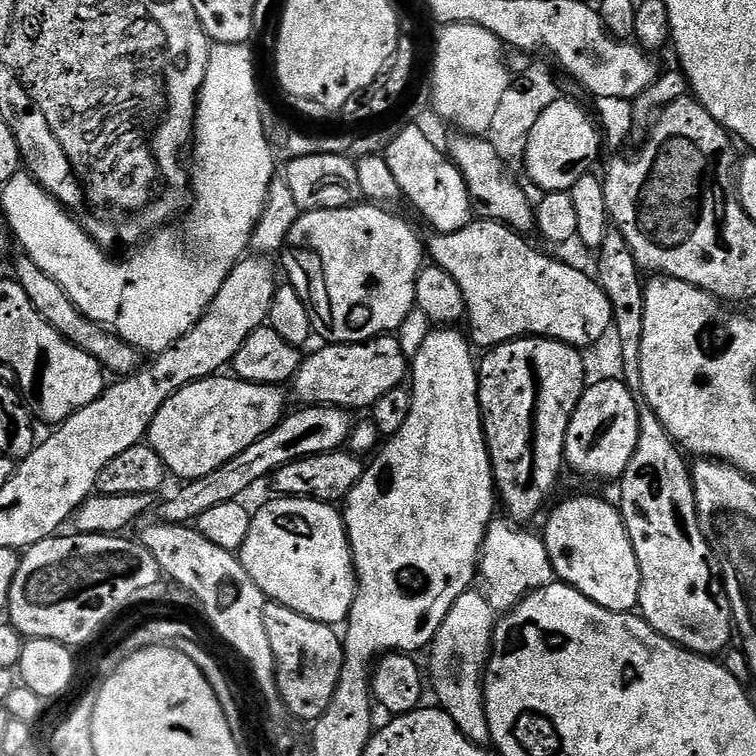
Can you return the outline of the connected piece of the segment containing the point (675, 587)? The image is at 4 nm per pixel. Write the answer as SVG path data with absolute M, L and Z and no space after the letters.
M638 403L638 418L638 446L634 450L634 458L630 458L630 466L626 466L618 481L620 516L624 519L630 542L634 546L634 554L640 563L638 612L653 630L666 639L690 650L695 656L716 658L733 643L734 621L728 592L724 588L721 573L716 569L718 560L714 555L713 545L702 534L698 522L690 464L689 461L684 461L685 453L668 433L666 426L662 426L658 414L650 405Z

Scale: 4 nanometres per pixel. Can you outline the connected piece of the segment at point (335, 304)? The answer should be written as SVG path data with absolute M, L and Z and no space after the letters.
M361 202L359 204L351 204L349 208L343 208L342 210L305 212L294 222L294 226L289 232L288 240L282 249L284 268L288 271L286 280L287 283L294 286L294 290L298 290L302 302L306 302L313 333L317 337L321 336L321 341L329 344L361 344L363 340L373 340L376 336L399 333L402 322L406 322L406 318L410 315L412 309L416 307L416 283L418 282L418 274L421 268L425 267L426 264L426 244L422 236L420 240L419 234L402 217L395 216L391 212L392 210L388 206Z

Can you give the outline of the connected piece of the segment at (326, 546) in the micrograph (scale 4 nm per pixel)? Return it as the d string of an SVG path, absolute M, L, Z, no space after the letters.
M280 496L275 499L252 512L250 534L246 534L246 542L242 542L238 553L240 565L244 567L246 574L250 574L250 578L254 578L254 582L263 590L265 597L269 601L286 606L314 622L322 622L333 626L343 625L347 621L352 609L352 603L356 597L356 567L352 565L352 547L348 541L348 531L344 525L341 509L337 505L326 504L322 500L306 500L303 496Z

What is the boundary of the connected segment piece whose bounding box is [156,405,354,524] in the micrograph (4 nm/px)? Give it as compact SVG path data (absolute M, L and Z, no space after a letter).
M309 405L300 411L285 415L279 426L264 435L242 454L236 455L216 471L200 479L187 481L172 498L157 507L157 519L166 524L190 524L199 519L201 513L213 506L221 505L243 497L243 493L262 478L267 479L282 465L302 457L317 456L320 453L339 451L348 441L354 425L354 418L347 409Z

